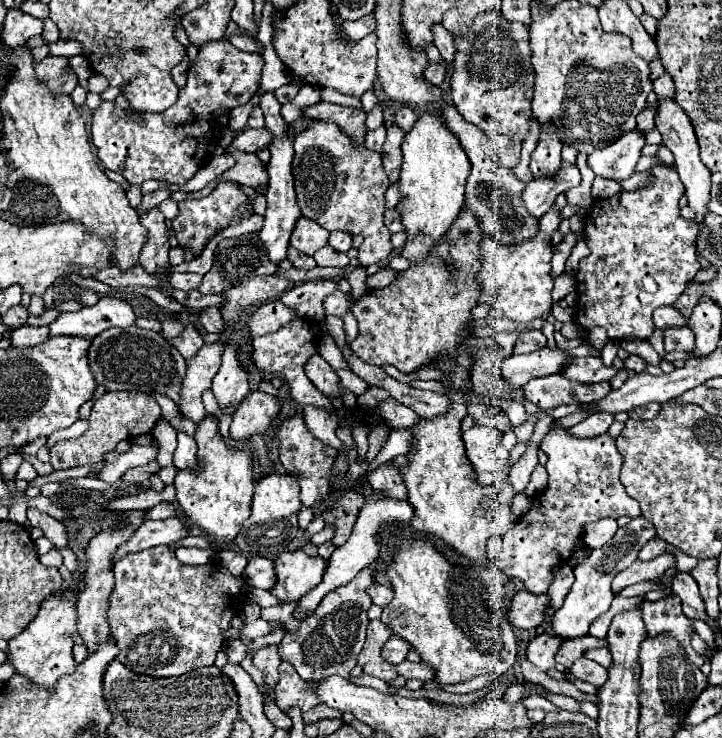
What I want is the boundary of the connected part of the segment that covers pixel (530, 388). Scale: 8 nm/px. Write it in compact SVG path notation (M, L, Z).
M559 374L530 380L523 387L526 400L538 408L554 408L560 404L590 404L604 398L610 392L608 382L600 384L580 384L570 381Z

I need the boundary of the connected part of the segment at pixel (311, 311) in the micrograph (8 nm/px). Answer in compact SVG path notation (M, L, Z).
M332 280L308 281L288 290L280 300L286 306L292 306L299 318L320 320L324 318L322 302L334 290L336 290L336 282Z

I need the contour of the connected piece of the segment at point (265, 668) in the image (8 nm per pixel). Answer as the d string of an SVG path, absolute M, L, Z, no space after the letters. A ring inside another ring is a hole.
M278 644L272 646L264 646L260 648L254 658L252 658L254 666L260 668L266 676L266 686L268 686L268 694L272 692L272 686L278 682L278 666L280 666L280 656L278 656Z

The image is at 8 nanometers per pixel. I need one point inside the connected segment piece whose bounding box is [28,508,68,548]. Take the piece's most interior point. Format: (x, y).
(55, 531)

